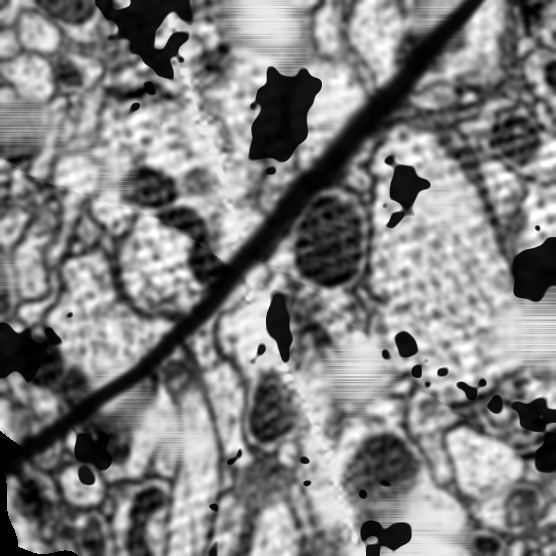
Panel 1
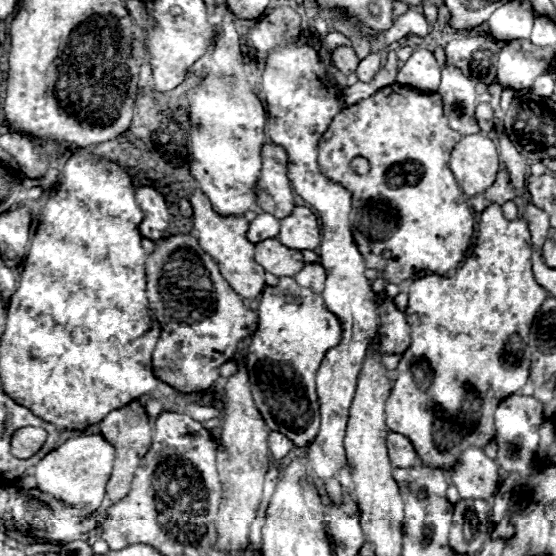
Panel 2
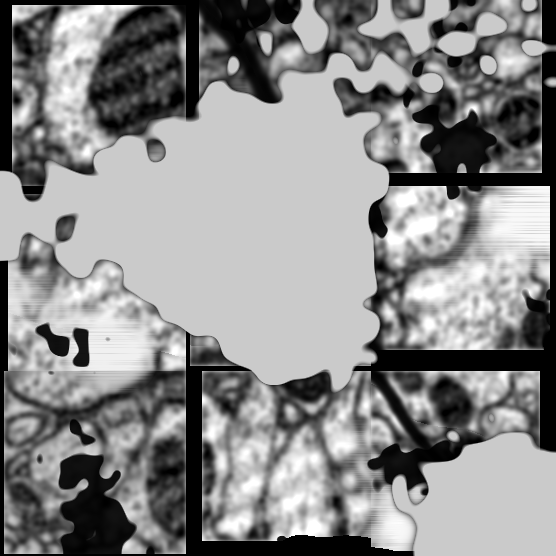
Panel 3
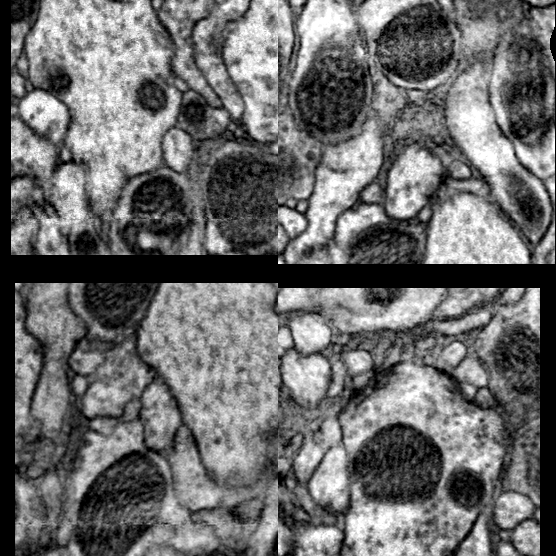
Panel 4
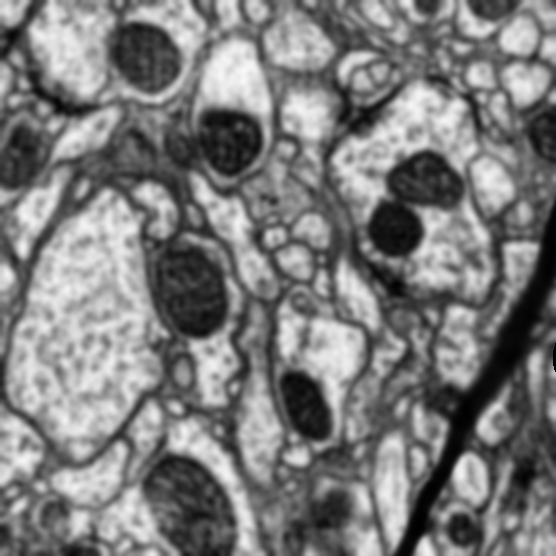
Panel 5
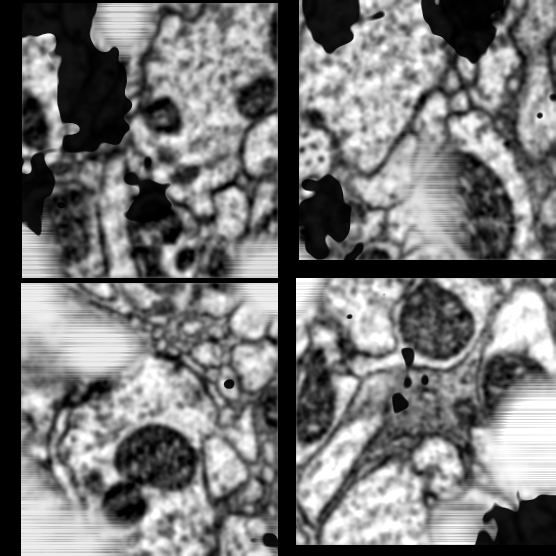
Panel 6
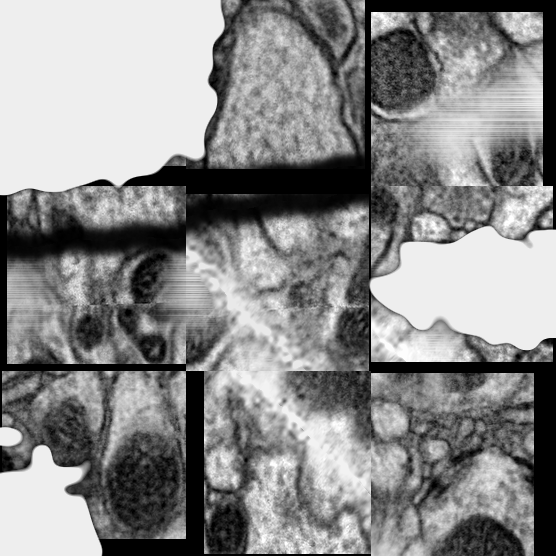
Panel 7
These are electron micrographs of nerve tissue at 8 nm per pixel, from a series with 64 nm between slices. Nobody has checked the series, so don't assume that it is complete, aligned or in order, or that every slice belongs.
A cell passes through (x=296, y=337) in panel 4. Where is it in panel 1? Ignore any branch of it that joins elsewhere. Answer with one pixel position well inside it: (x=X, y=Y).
(x=37, y=35)

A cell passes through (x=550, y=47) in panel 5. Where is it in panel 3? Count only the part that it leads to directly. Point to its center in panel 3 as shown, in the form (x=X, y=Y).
(x=533, y=29)

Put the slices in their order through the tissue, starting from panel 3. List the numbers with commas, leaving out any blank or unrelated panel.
3, 2, 1, 5, 6, 7, 4

